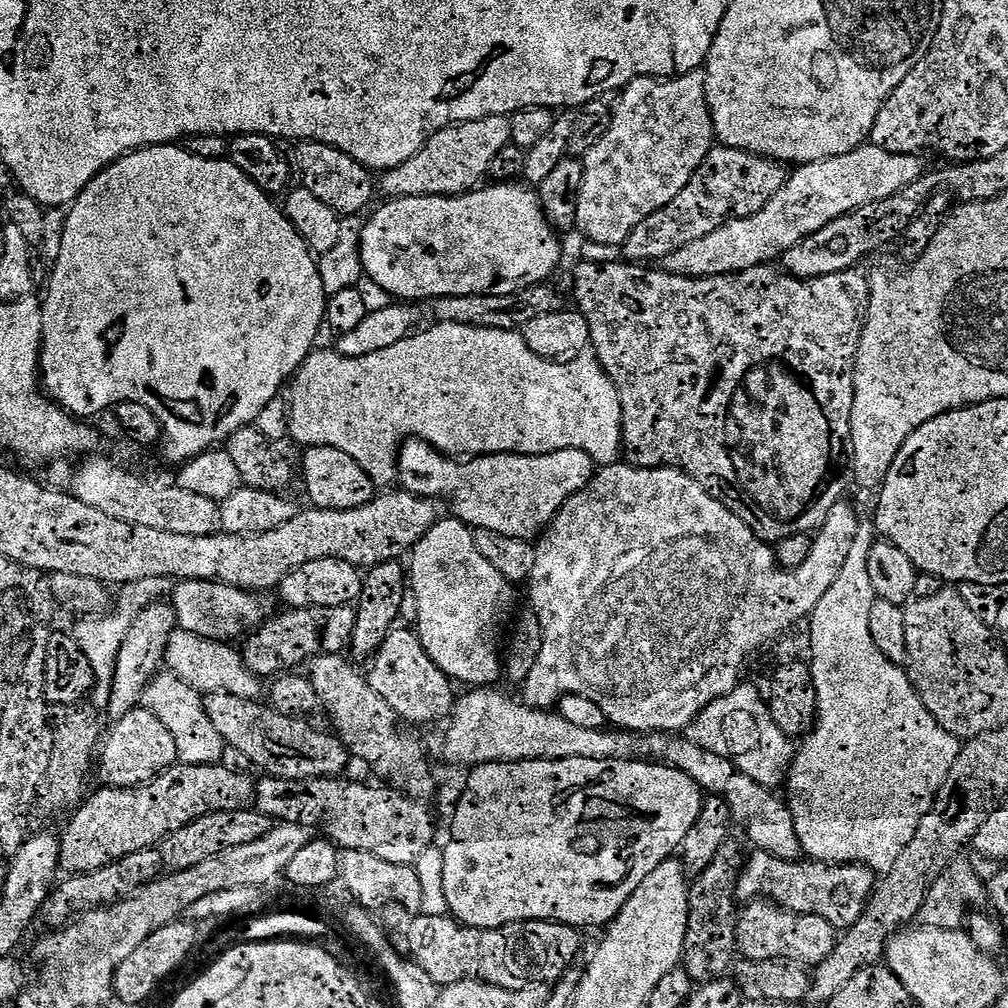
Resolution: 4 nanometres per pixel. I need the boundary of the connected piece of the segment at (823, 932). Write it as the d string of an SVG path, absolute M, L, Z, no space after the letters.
M767 898L749 900L738 912L736 947L745 960L794 960L797 964L815 966L833 952L837 939L838 929L826 918L790 912Z

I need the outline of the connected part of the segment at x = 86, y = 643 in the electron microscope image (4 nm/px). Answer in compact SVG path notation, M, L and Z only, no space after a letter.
M142 578L142 582L130 582L119 589L120 597L115 597L114 607L107 614L101 614L91 618L77 619L77 624L70 628L70 635L82 646L82 654L86 654L86 659L90 661L92 671L92 691L90 693L90 703L97 710L107 709L112 693L112 683L114 682L114 666L118 662L118 650L122 650L122 642L126 638L126 630L130 630L130 622L146 606L157 603L163 594L171 593L174 581L170 578Z

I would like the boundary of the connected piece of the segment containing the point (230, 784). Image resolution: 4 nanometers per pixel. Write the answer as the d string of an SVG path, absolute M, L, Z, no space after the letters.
M175 763L171 768L164 769L163 772L152 777L149 784L140 784L137 788L109 788L101 787L101 792L96 792L76 813L72 816L72 821L64 828L64 833L59 833L60 842L60 868L68 874L79 874L81 872L93 872L99 868L105 868L107 864L112 864L115 860L126 858L130 854L138 854L138 850L146 850L147 848L156 848L161 840L165 840L174 830L182 830L182 826L186 826L190 822L194 822L198 818L202 818L206 814L214 814L215 812L233 812L239 808L247 809L254 800L254 780L248 777L244 772L235 772L232 768L227 768L227 763L219 764L203 764L202 766L194 766L193 764Z

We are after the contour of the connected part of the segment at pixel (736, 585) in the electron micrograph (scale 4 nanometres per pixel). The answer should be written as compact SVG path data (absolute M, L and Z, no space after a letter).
M617 462L604 467L592 477L592 481L588 483L582 490L578 490L578 494L574 494L563 506L558 510L558 514L552 519L547 528L544 529L542 535L535 541L536 557L534 558L534 570L530 574L530 578L526 582L528 588L528 596L532 599L530 604L531 611L538 614L538 622L542 626L542 650L538 654L538 662L534 662L534 670L530 670L528 677L522 682L524 688L523 703L529 708L551 709L562 696L585 696L590 698L590 702L598 702L598 706L602 706L602 714L606 717L609 725L615 726L620 730L629 730L634 734L676 734L681 730L687 729L688 724L702 711L710 702L714 702L718 698L722 698L726 694L730 694L736 689L737 684L741 683L744 672L744 663L755 654L759 648L764 648L771 642L775 636L783 634L787 628L795 626L799 620L807 621L811 617L812 611L818 606L818 602L822 602L822 594L826 594L826 590L830 590L830 586L834 586L834 578L838 576L838 570L842 568L842 562L846 560L846 554L850 552L850 545L854 542L854 534L858 531L861 517L856 516L854 509L848 505L848 502L841 502L834 506L834 510L830 510L830 514L826 518L826 522L815 533L812 541L812 549L807 555L806 560L797 568L781 568L780 563L776 561L776 553L769 545L765 544L750 530L750 526L746 526L746 522L742 522L742 518L738 518L730 510L726 510L726 506L722 506L722 502L718 502L707 492L702 486L698 486L698 482L694 482L694 478L690 478L684 472L680 472L676 468L633 468L627 462Z

